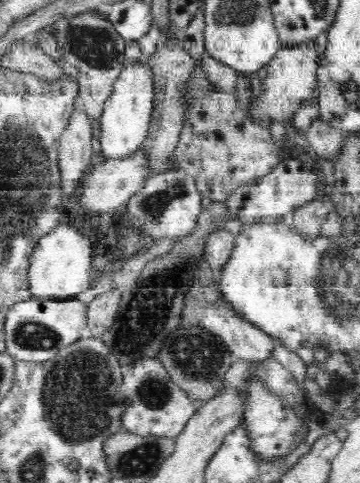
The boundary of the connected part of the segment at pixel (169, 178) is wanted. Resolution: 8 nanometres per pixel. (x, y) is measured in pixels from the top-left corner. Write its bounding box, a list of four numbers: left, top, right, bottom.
[125,169,203,245]

